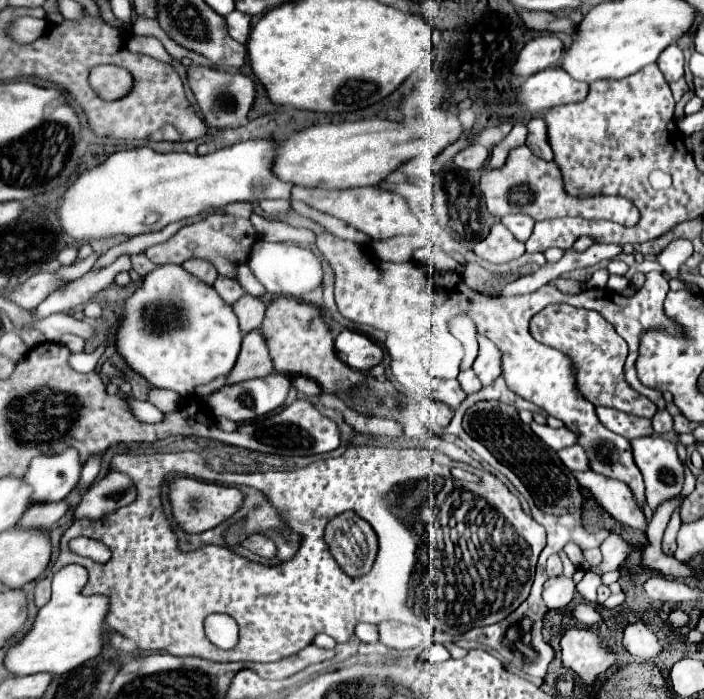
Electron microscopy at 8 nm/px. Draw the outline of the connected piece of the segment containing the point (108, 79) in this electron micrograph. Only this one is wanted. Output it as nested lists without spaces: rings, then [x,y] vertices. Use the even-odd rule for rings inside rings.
[[[98,65],[90,73],[90,85],[102,99],[114,101],[132,87],[132,75],[116,65]]]

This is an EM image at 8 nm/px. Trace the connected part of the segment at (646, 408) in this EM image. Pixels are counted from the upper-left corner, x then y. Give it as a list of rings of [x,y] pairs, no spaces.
[[[548,305],[530,321],[530,333],[536,341],[550,345],[558,351],[564,351],[574,363],[576,381],[580,393],[592,401],[594,405],[612,407],[624,413],[632,413],[636,417],[652,417],[656,413],[656,405],[636,393],[624,379],[624,361],[628,357],[628,345],[614,331],[614,327],[596,311],[578,309],[572,305]]]

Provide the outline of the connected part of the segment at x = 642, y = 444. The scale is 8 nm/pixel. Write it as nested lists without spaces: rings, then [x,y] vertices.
[[[648,435],[648,437],[638,437],[632,439],[632,449],[634,449],[634,461],[638,465],[638,469],[644,475],[644,483],[646,483],[646,501],[648,507],[652,509],[652,513],[668,499],[674,499],[684,483],[684,467],[678,459],[676,453],[676,445],[670,443],[668,439],[662,439],[658,435]]]

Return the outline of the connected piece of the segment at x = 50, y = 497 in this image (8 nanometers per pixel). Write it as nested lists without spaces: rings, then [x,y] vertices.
[[[66,447],[56,455],[38,455],[24,479],[32,485],[32,501],[62,501],[78,485],[82,471],[80,455]]]

